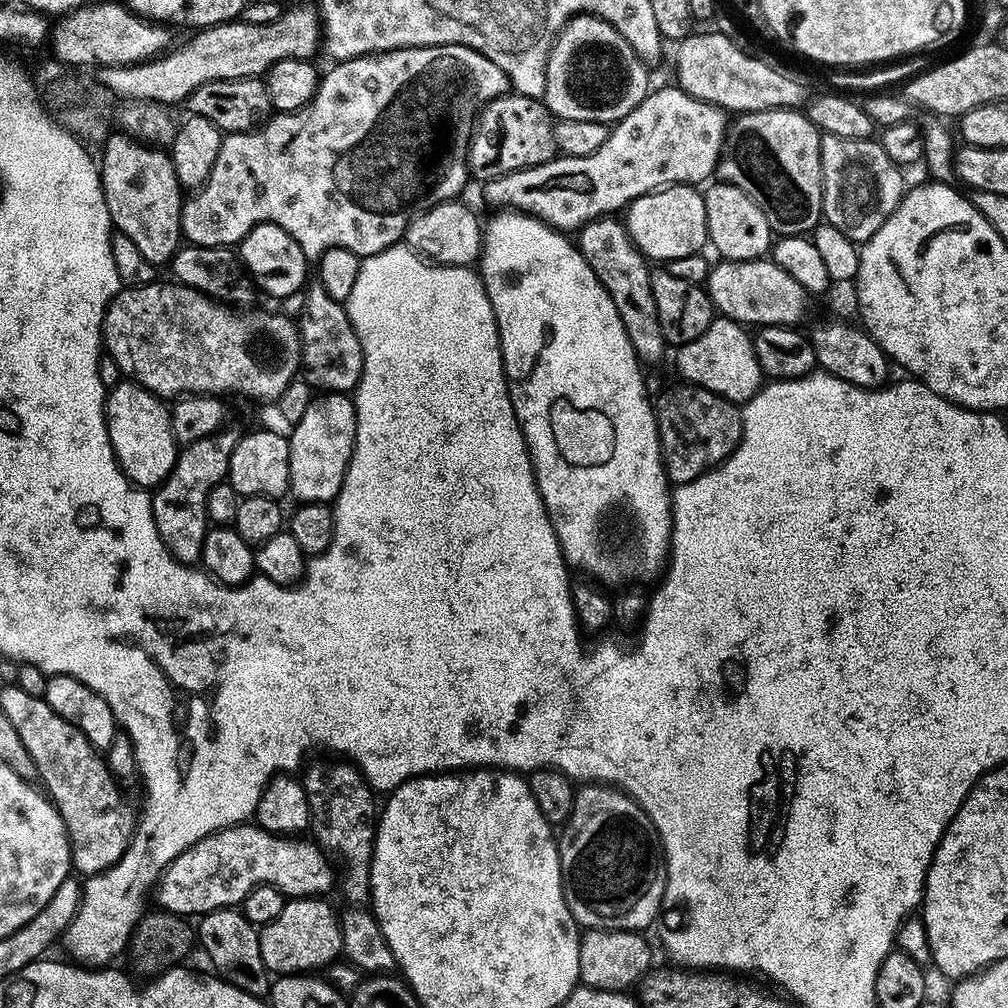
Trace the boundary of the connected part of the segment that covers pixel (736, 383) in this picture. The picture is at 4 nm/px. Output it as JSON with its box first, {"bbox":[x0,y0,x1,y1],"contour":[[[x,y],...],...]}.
{"bbox":[675,318,766,406],"contour":[[[717,318],[713,320],[710,330],[694,342],[684,345],[675,353],[676,368],[685,385],[710,390],[737,406],[747,406],[762,391],[766,377],[756,357],[753,337],[748,336],[749,329],[734,320]]]}

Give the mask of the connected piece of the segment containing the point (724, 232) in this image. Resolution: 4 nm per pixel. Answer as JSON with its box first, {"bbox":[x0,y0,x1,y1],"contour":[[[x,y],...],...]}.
{"bbox":[704,182,774,262],"contour":[[[727,182],[713,183],[712,189],[704,192],[706,222],[711,247],[716,247],[719,259],[724,262],[750,262],[765,259],[774,247],[774,233],[766,214],[754,206],[754,198],[747,196],[738,186]]]}

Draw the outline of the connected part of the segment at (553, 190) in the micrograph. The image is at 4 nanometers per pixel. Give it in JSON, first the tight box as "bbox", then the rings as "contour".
{"bbox":[483,86,730,234],"contour":[[[679,86],[664,88],[661,92],[656,90],[632,114],[611,129],[609,140],[596,154],[590,154],[589,157],[561,155],[549,164],[527,168],[503,176],[500,180],[487,181],[483,185],[484,196],[496,210],[523,212],[526,216],[549,224],[557,232],[576,234],[593,220],[623,213],[632,201],[648,196],[651,192],[659,192],[662,188],[671,188],[677,184],[700,186],[703,180],[711,181],[711,176],[715,177],[720,167],[724,135],[728,133],[729,127],[730,120],[723,108],[695,100]]]}

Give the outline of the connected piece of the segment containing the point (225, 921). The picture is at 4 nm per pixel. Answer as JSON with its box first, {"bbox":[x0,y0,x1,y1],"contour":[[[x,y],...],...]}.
{"bbox":[198,908,274,998],"contour":[[[223,908],[217,912],[211,912],[209,916],[199,917],[198,944],[201,949],[204,947],[204,952],[208,955],[209,962],[216,967],[215,975],[219,977],[219,979],[225,980],[225,982],[227,982],[230,986],[234,986],[238,990],[242,990],[251,996],[264,998],[271,993],[274,980],[269,973],[266,962],[262,962],[260,928],[252,924],[251,921],[244,916],[243,911]]]}

